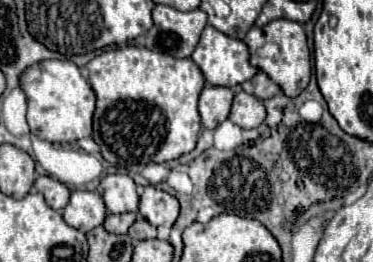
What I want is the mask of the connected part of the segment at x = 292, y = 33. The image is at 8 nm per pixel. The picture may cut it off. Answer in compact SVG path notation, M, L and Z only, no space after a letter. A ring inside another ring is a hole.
M276 19L276 21L270 21L262 29L260 27L252 27L248 31L244 43L250 49L250 63L254 67L258 67L260 71L264 71L274 83L278 83L280 89L288 97L296 97L296 95L300 95L300 91L306 89L306 85L310 81L310 75L312 75L312 69L310 69L310 51L308 51L308 43L306 43L306 33L304 33L304 29L298 23L288 21L288 19ZM266 41L272 41L272 43L276 43L280 47L280 51L282 51L280 59L268 59L268 57L258 57L256 55L256 49L260 45L264 45Z

